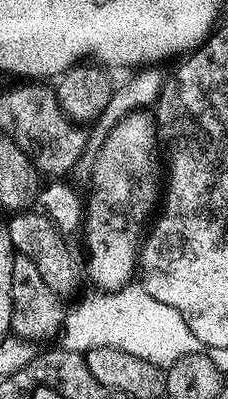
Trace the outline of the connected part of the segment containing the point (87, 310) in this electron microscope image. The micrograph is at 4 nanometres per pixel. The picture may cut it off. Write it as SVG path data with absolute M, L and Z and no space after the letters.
M127 286L116 292L94 295L98 296L88 297L79 308L71 307L66 313L60 344L69 352L84 354L96 350L96 346L112 346L128 350L128 354L136 354L146 362L169 366L188 354L203 351L200 338L188 330L188 322L172 306L164 306L164 302L152 298L142 287Z

